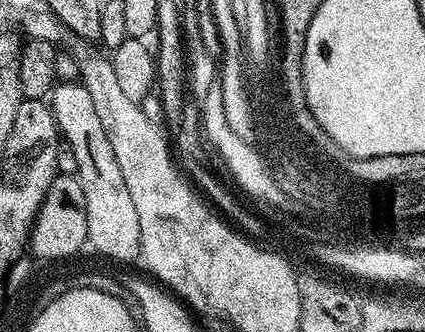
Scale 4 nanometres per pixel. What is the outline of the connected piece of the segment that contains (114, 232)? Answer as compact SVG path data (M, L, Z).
M73 79L54 84L51 108L53 118L57 121L58 134L75 155L75 175L83 187L83 199L87 199L88 244L94 245L103 256L110 257L113 261L136 262L141 256L139 214L136 213L135 202L127 191L123 171L119 171L115 151L111 151L111 143L107 140L103 126L99 124L99 114L91 103L91 95L87 95L87 87Z

